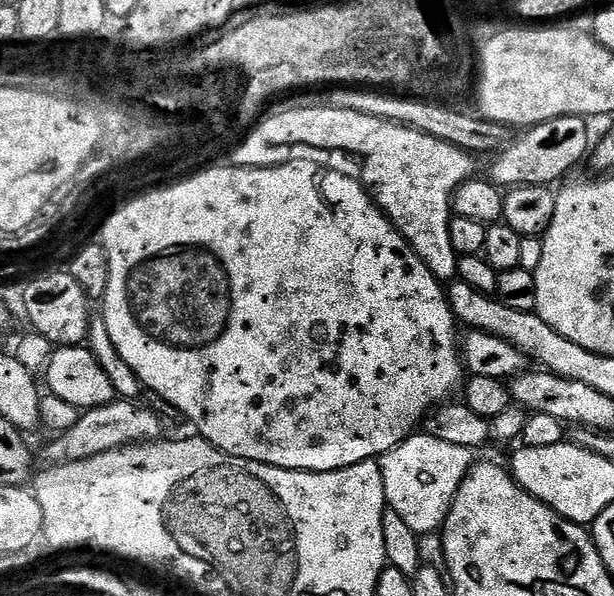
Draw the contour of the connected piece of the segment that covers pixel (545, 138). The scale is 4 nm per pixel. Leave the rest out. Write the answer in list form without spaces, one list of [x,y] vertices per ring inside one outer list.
[[[558,117],[540,125],[530,126],[527,133],[490,158],[490,180],[500,187],[516,185],[550,185],[562,182],[567,172],[582,159],[591,145],[588,122],[582,117]]]

